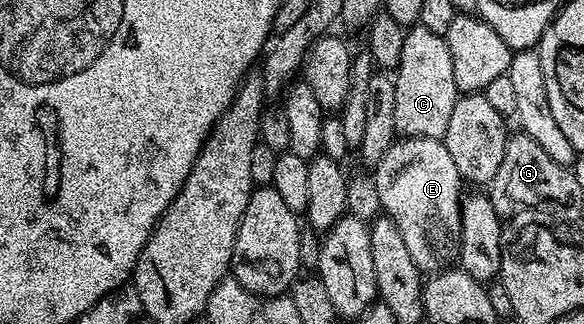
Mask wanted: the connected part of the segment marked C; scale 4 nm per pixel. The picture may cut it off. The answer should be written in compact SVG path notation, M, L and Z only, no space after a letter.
M423 26L413 27L404 37L404 50L394 83L394 122L397 133L404 138L443 138L452 121L458 99L458 89L454 82L454 58L450 56L447 39L441 33L431 32Z

